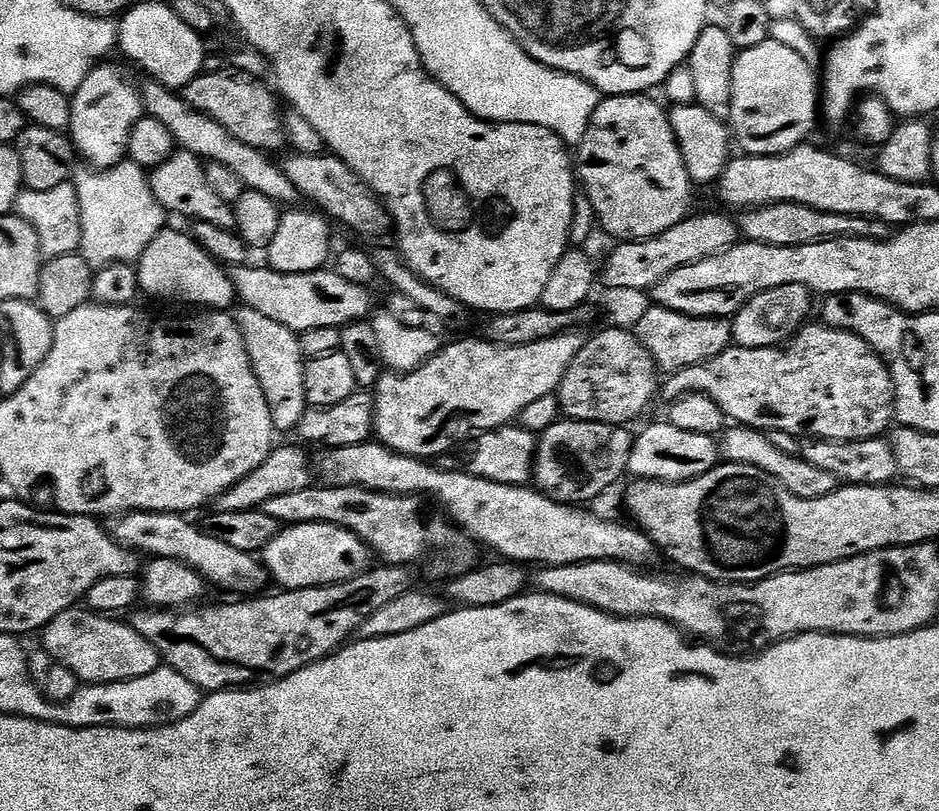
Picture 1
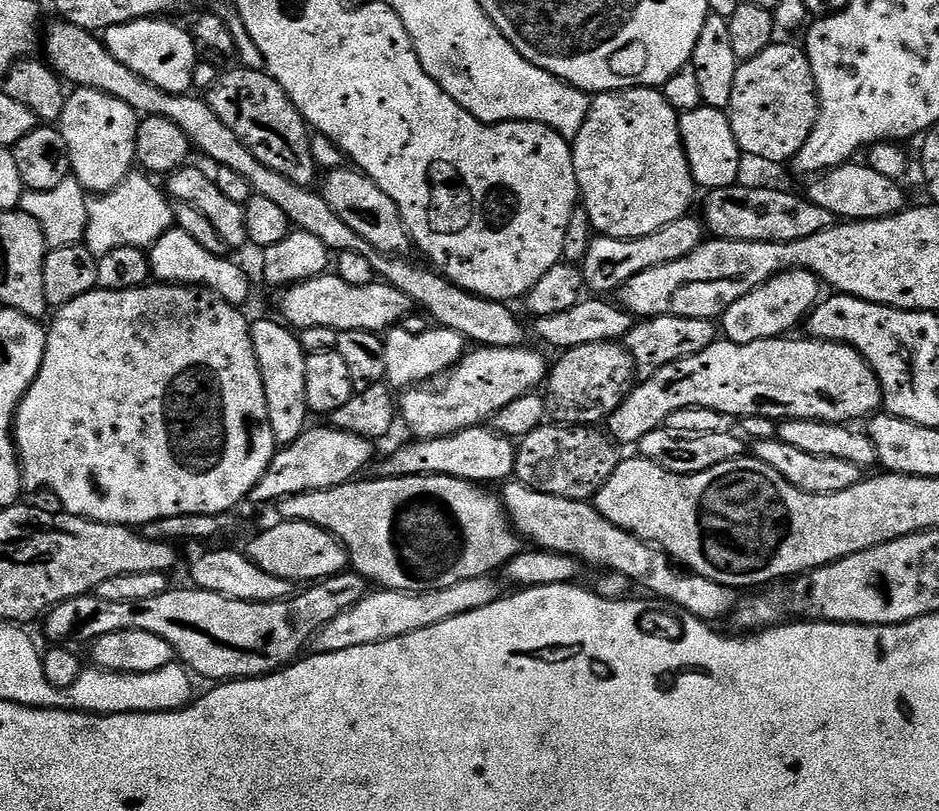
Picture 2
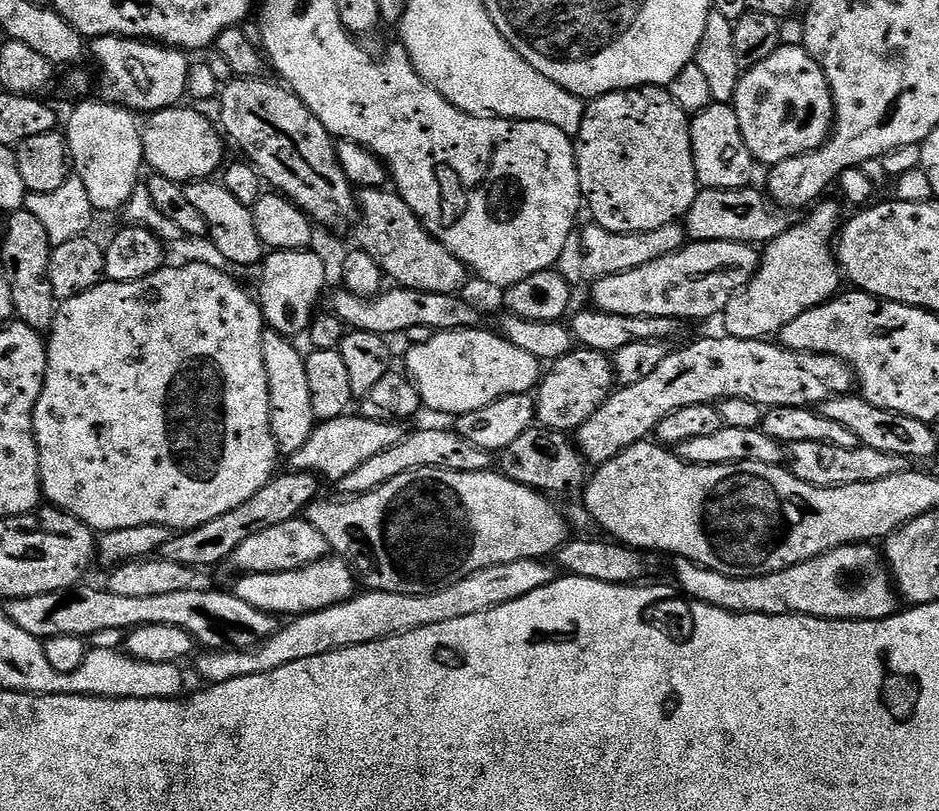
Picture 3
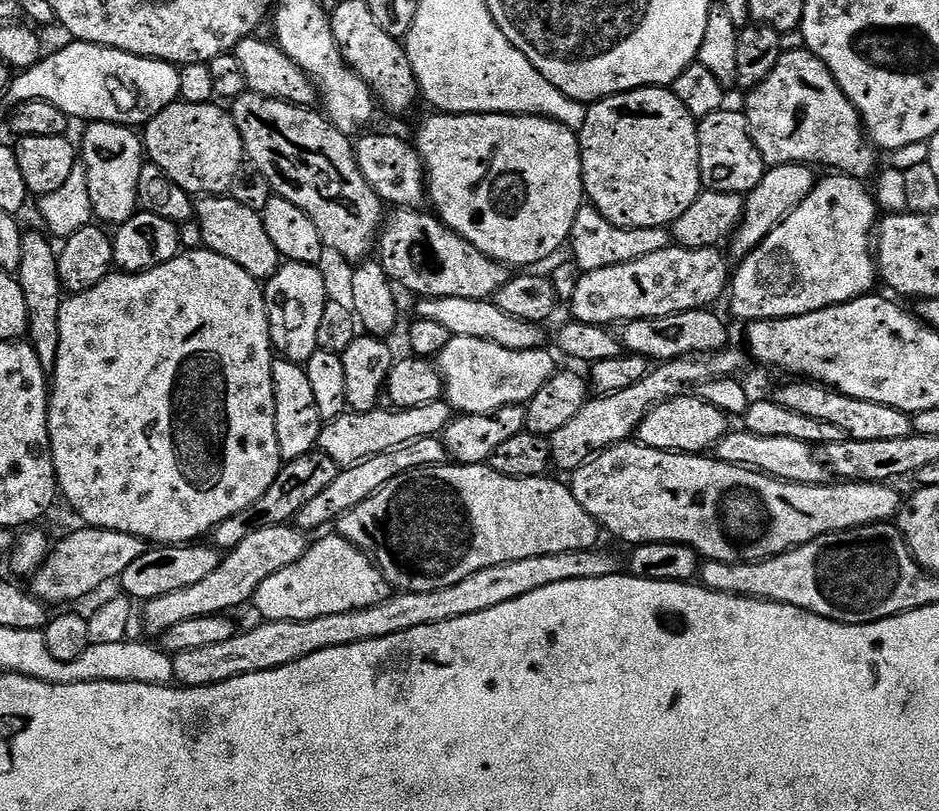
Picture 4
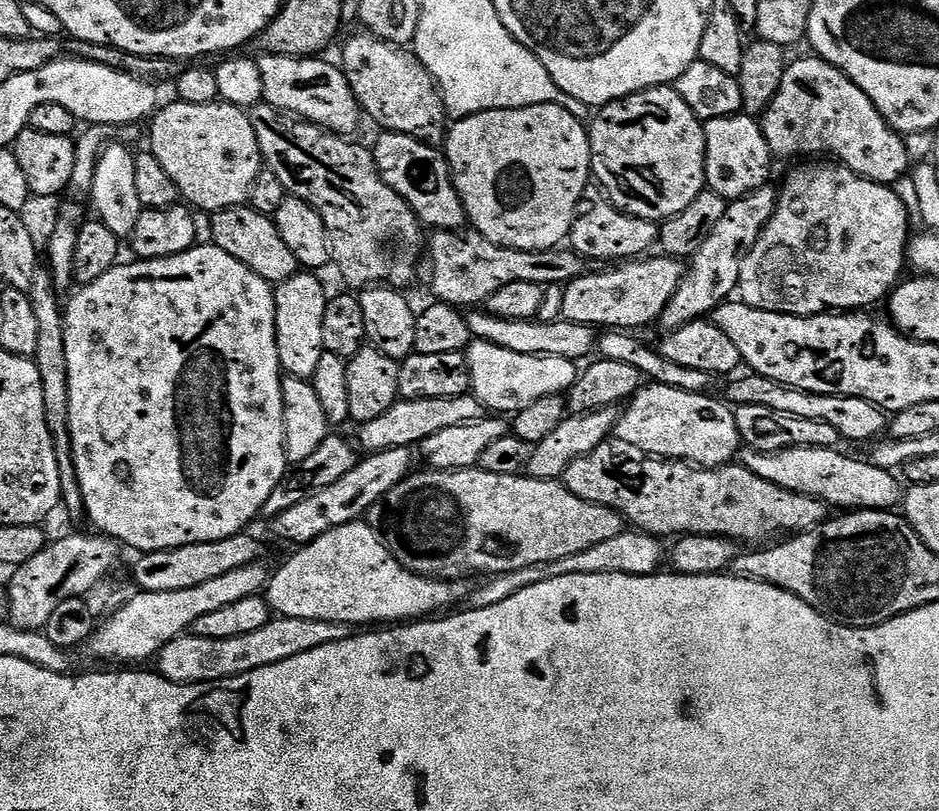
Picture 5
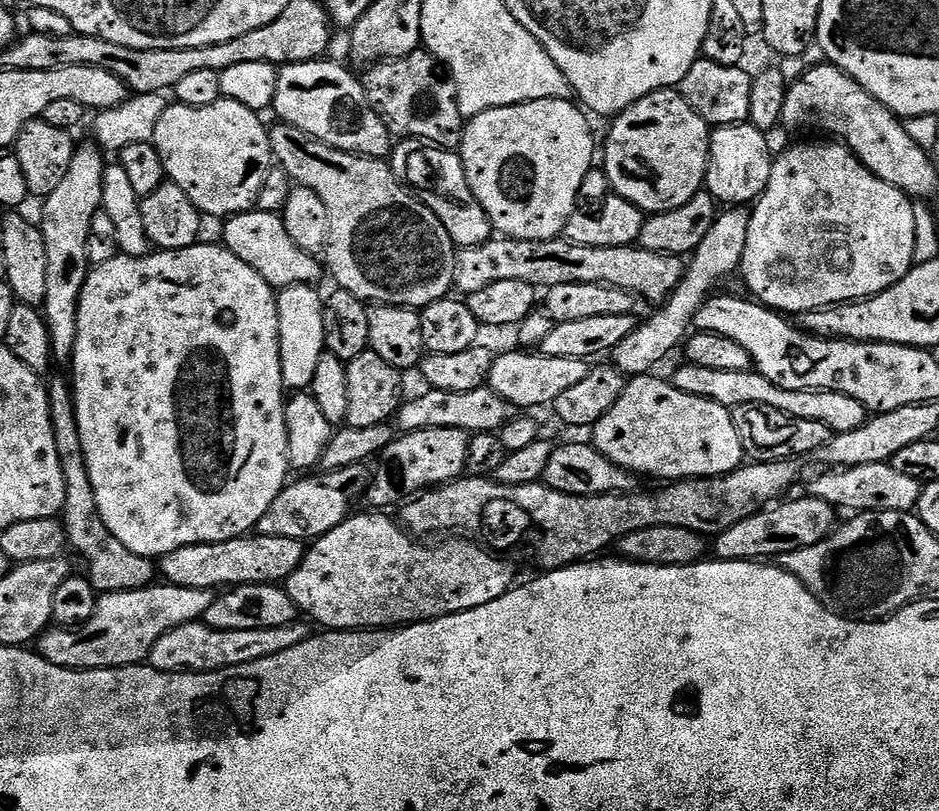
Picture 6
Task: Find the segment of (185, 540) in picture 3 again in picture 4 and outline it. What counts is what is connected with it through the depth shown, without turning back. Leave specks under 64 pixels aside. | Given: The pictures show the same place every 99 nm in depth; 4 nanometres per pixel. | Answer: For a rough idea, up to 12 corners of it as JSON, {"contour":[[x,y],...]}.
{"contour":[[319,450],[281,467],[274,486],[214,526],[213,548],[231,550],[266,526],[295,521],[338,478]]}

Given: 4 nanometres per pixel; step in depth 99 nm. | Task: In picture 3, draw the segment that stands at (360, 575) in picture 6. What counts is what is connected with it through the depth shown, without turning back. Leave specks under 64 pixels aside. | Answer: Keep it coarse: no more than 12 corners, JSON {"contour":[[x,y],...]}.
{"contour":[[339,558],[241,575],[234,595],[277,618],[351,600],[356,573]]}

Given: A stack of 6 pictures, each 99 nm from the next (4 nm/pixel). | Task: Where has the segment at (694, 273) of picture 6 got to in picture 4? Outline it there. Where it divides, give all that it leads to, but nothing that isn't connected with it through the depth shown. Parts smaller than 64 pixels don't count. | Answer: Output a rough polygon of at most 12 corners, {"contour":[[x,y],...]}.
{"contour":[[777,164],[747,193],[730,237],[749,256],[810,194],[807,164]]}

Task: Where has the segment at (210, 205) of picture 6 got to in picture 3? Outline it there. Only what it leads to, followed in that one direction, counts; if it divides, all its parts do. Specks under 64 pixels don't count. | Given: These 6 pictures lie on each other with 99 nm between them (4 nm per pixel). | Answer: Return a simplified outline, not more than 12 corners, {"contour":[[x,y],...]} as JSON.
{"contour":[[184,107],[142,128],[145,165],[176,184],[212,180],[225,137]]}

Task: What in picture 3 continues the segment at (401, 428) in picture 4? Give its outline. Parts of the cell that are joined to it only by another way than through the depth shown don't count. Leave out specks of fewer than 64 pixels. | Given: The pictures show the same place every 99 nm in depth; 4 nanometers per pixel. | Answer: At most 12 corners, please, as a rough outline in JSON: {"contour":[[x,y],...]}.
{"contour":[[359,414],[319,421],[291,456],[300,474],[339,482],[402,439]]}

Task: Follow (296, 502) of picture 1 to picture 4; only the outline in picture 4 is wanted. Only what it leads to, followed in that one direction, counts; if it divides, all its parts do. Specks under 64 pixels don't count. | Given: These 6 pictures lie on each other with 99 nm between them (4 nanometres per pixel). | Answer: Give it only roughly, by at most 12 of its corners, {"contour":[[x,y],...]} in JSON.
{"contour":[[449,462],[336,521],[393,589],[591,552],[567,483]]}

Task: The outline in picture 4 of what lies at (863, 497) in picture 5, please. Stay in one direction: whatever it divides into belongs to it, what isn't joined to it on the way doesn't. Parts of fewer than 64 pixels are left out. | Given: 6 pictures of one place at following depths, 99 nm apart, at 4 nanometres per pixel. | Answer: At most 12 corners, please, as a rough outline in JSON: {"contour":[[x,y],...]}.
{"contour":[[729,430],[715,459],[791,484],[827,484],[830,469],[798,438]]}

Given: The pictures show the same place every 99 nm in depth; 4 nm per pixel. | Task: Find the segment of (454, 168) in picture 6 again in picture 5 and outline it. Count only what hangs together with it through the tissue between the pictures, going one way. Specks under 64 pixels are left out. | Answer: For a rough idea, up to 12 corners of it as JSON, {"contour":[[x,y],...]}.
{"contour":[[381,131],[380,177],[421,224],[454,232],[462,198],[439,147]]}

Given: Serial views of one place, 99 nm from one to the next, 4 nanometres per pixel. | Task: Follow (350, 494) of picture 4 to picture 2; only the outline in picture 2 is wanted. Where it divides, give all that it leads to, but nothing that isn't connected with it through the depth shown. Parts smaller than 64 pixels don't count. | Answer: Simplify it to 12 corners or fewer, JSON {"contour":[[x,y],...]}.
{"contour":[[488,426],[413,439],[381,477],[499,485],[516,444]]}

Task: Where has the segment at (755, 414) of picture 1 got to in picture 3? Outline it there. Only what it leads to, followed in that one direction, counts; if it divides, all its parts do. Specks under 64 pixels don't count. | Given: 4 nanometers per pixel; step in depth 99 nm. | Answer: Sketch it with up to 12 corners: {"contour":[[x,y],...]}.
{"contour":[[708,336],[617,387],[574,433],[599,466],[666,414],[746,399],[807,408],[853,391],[833,356]]}

